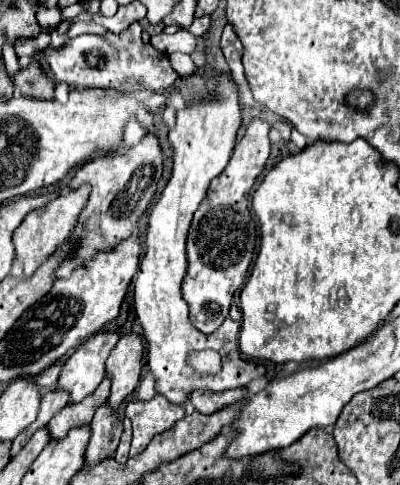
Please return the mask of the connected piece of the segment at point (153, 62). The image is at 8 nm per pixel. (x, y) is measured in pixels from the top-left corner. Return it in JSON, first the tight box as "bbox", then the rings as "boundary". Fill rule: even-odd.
{"bbox":[49,23,179,93],"boundary":[[[133,23],[127,31],[113,35],[113,43],[97,35],[79,35],[75,39],[69,39],[61,51],[49,57],[53,79],[57,83],[67,83],[69,87],[75,89],[121,87],[123,83],[129,83],[131,87],[143,85],[145,89],[161,93],[173,87],[179,75],[173,71],[169,57],[165,53],[159,53],[151,43],[143,43],[141,33],[143,33],[141,25]]]}

